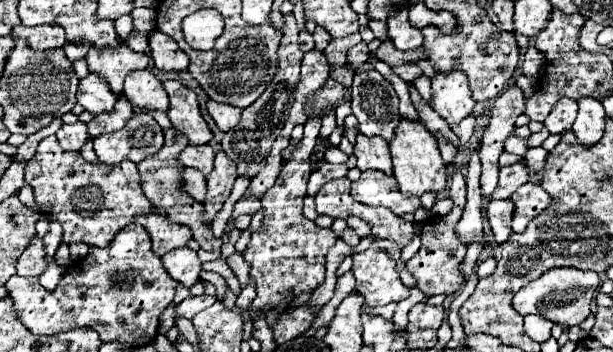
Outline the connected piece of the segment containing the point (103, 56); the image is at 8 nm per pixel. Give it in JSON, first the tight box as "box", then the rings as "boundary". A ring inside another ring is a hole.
{"box":[86,43,150,95],"boundary":[[[126,43],[118,51],[94,51],[92,47],[86,53],[86,63],[90,73],[104,77],[116,95],[122,93],[124,79],[130,71],[146,69],[150,57],[146,53],[132,51]]]}

